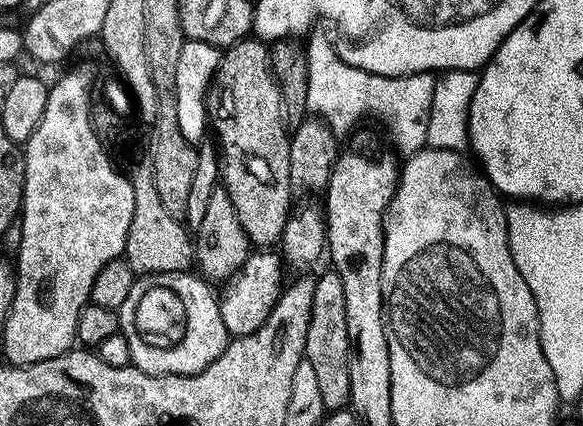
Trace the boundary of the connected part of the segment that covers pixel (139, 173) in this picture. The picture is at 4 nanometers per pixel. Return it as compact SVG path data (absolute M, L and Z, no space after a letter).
M150 166L135 167L129 171L133 185L133 221L129 225L129 237L125 258L136 276L161 273L190 272L195 263L195 245L188 228L165 210L157 193L154 174Z

